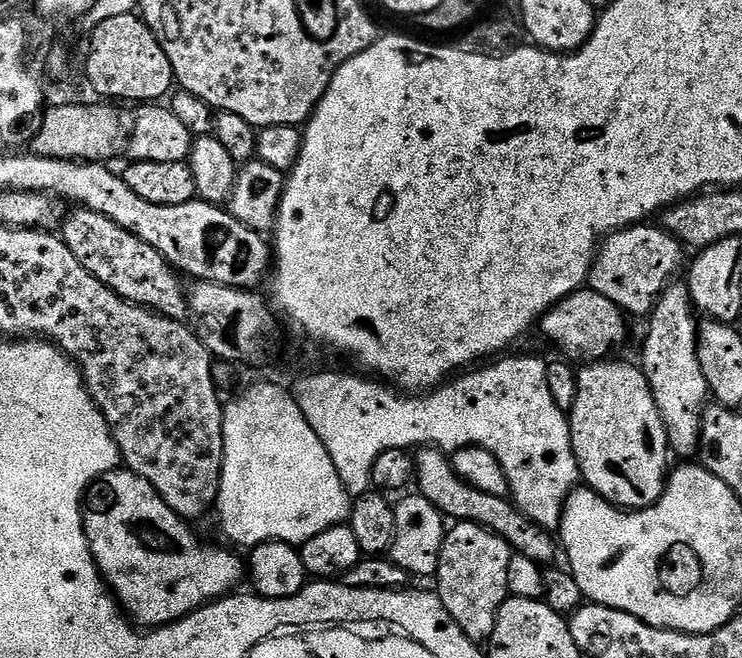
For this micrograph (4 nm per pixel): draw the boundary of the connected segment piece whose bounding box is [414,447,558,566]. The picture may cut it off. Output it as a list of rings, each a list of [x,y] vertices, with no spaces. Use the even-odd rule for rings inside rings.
[[[422,448],[415,453],[416,474],[414,484],[419,495],[425,496],[440,511],[441,516],[452,522],[474,522],[494,534],[498,534],[512,548],[513,553],[530,558],[542,566],[553,563],[558,556],[558,540],[547,528],[539,528],[526,514],[522,514],[511,499],[486,494],[473,488],[465,477],[452,469],[452,461],[438,448]]]

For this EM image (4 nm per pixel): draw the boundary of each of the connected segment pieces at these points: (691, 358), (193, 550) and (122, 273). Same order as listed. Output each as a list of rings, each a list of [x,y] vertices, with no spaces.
[[[669,283],[649,313],[647,321],[649,324],[642,346],[640,367],[651,388],[658,412],[662,415],[663,425],[666,426],[669,449],[675,457],[678,455],[679,459],[690,460],[699,453],[701,418],[710,393],[705,375],[702,374],[701,363],[698,360],[697,334],[699,325],[695,309],[692,307],[689,288],[687,283],[676,283]]]
[[[127,470],[102,474],[92,481],[84,493],[82,507],[84,533],[100,575],[116,597],[119,607],[141,629],[163,628],[174,620],[189,616],[205,604],[227,597],[233,590],[239,589],[236,587],[240,579],[245,579],[246,564],[241,557],[239,560],[234,553],[224,548],[203,548],[196,541],[195,534],[188,529],[191,528],[189,521],[174,514],[174,510],[162,502],[158,490],[154,490],[154,486],[150,486],[150,482],[138,474]]]
[[[77,207],[69,211],[62,221],[63,228],[62,238],[66,246],[70,246],[70,254],[74,254],[98,282],[114,290],[114,294],[175,320],[184,320],[188,316],[185,285],[180,285],[181,277],[176,269],[154,250],[154,246],[130,234],[130,230],[122,230],[118,222],[110,222],[110,218],[94,214],[88,208]]]

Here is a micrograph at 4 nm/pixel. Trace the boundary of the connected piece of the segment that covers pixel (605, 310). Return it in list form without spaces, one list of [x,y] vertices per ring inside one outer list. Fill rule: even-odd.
[[[585,286],[564,300],[559,300],[549,312],[544,313],[540,318],[538,328],[539,331],[544,331],[545,338],[560,351],[557,353],[563,359],[569,362],[577,362],[576,360],[584,360],[580,362],[604,362],[611,357],[608,355],[611,354],[612,348],[618,347],[623,342],[628,330],[627,322],[629,323],[623,308],[610,302],[610,298],[602,298],[602,294],[598,294],[592,288]]]

